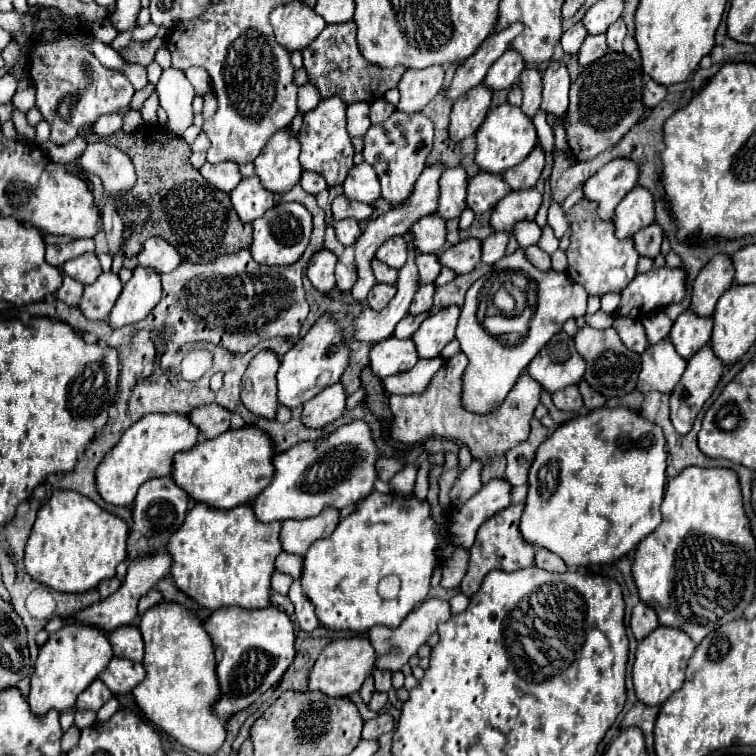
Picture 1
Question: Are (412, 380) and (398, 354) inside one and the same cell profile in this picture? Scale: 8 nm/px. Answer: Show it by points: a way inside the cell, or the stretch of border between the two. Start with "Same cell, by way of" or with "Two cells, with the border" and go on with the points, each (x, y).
Two cells, with the border (382, 380), (385, 377), (390, 377), (391, 375), (398, 375), (399, 373), (406, 373), (407, 371), (410, 371), (417, 364), (417, 361), (420, 360)

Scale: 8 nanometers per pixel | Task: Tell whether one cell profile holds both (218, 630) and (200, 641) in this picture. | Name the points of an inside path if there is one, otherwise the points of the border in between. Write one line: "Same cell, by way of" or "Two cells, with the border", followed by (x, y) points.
Two cells, with the border (203, 621), (203, 627), (213, 642), (216, 659), (216, 674), (220, 691), (219, 698), (213, 707), (213, 713), (218, 715), (220, 719)

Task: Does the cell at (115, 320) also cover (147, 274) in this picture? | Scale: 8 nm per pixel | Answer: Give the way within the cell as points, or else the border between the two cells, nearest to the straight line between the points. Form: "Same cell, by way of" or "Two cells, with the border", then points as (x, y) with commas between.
Same cell, by way of (134, 298)

